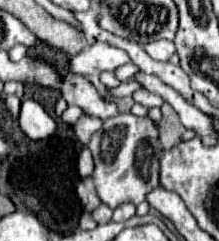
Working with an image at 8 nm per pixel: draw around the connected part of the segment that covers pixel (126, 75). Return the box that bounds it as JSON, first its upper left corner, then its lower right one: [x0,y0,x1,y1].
[115,63,139,82]

